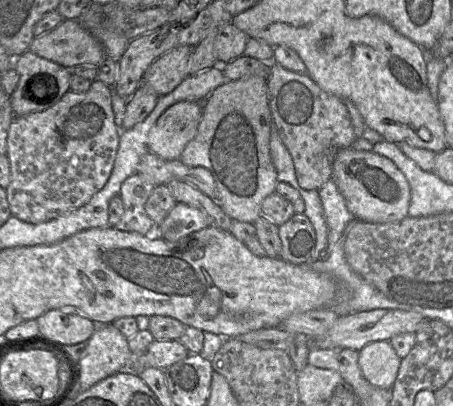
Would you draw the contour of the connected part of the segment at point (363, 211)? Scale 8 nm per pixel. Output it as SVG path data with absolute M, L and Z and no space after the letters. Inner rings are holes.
M341 149L335 156L331 180L345 200L355 219L370 223L398 222L408 216L410 186L395 164L373 151Z

